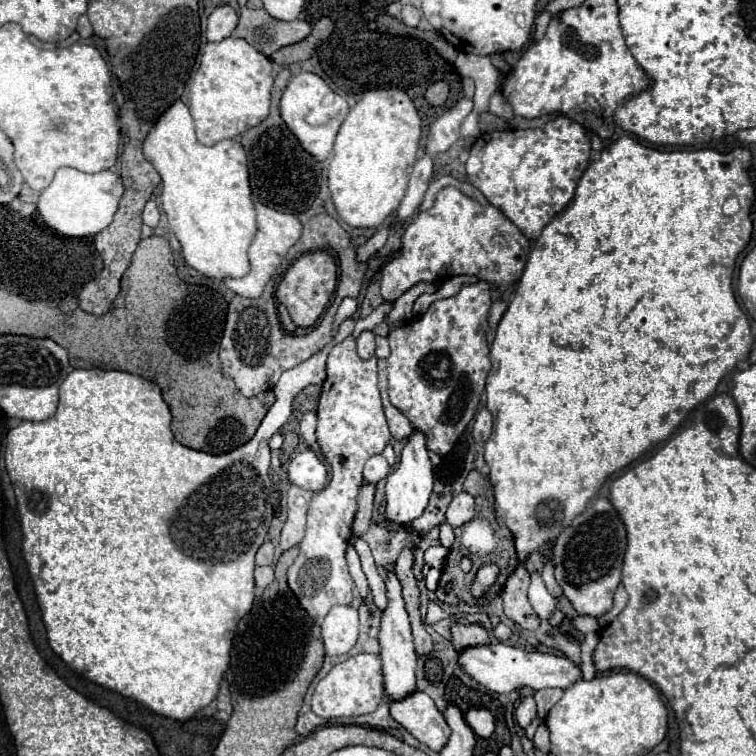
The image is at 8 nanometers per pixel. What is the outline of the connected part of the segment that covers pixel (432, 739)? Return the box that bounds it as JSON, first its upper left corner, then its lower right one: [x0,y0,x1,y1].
[388,690,450,752]

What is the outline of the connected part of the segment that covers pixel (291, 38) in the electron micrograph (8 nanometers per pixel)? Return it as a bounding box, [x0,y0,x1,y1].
[232,8,310,56]

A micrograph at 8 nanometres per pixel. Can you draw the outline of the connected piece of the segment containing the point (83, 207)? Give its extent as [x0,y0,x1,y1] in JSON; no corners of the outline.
[38,168,122,238]

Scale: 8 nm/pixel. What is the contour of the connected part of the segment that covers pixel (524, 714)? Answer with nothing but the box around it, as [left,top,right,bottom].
[516,696,536,728]

